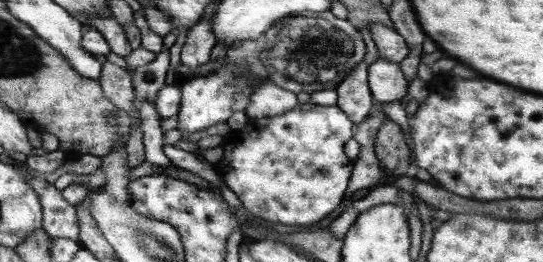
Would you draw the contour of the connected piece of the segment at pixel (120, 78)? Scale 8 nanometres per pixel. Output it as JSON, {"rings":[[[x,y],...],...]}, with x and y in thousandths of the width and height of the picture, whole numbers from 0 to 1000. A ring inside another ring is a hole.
{"rings":[[[192,233],[188,248],[188,279],[182,290],[182,313],[188,321],[192,366],[204,385],[212,408],[236,427],[243,454],[254,450],[256,481],[256,435],[247,431],[247,336],[245,309],[241,305],[236,267],[203,240],[203,233]]]}

